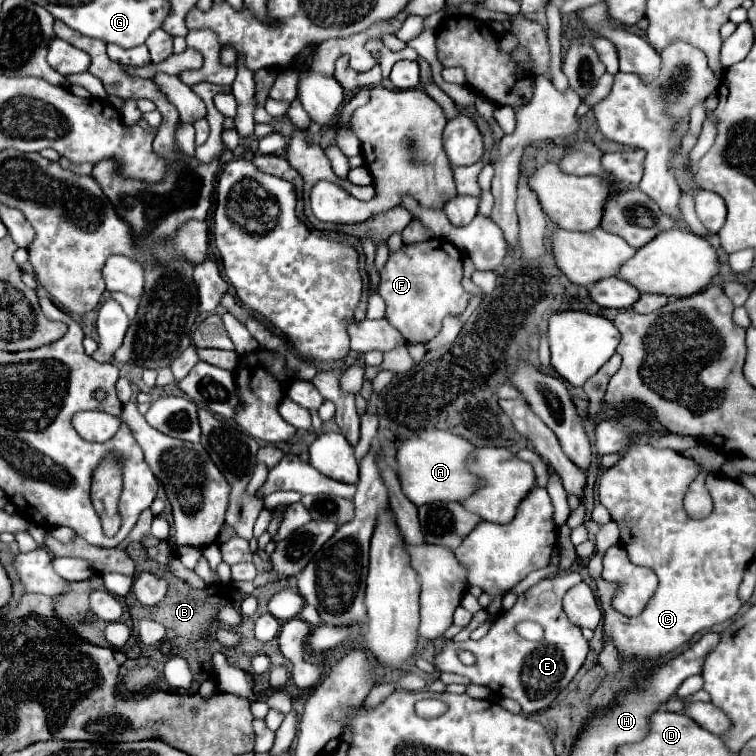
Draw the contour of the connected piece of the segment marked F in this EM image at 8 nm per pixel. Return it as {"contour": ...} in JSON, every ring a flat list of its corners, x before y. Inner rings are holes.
{"contour":[[429,239,423,243,405,245,397,253,389,255,389,261,381,271,379,295,387,303,387,321,399,333,403,333,405,341,431,341,441,331,445,317,461,315,467,309,471,293,463,289,461,281,463,257,453,243,443,239]]}

